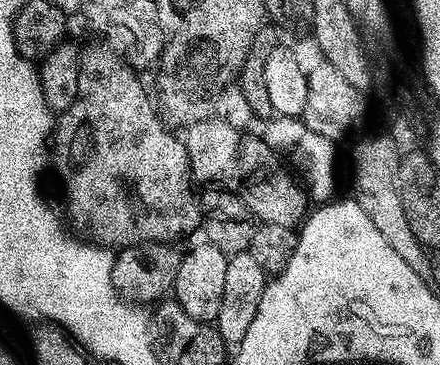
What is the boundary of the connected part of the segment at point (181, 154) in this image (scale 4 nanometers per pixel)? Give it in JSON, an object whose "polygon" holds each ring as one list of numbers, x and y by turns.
{"polygon":[[95,39,92,45,84,44,79,50,77,99,58,114,53,125,53,165,55,161,55,173,63,184,67,209,77,224,92,229,96,238,104,237,99,238,104,242,156,237,175,239,178,233,190,234,201,225,199,197,197,189,195,193,183,137,174,137,163,126,152,94,151,97,147,94,142,79,135,73,138,73,136,66,130,65,126,57,106,41]]}

